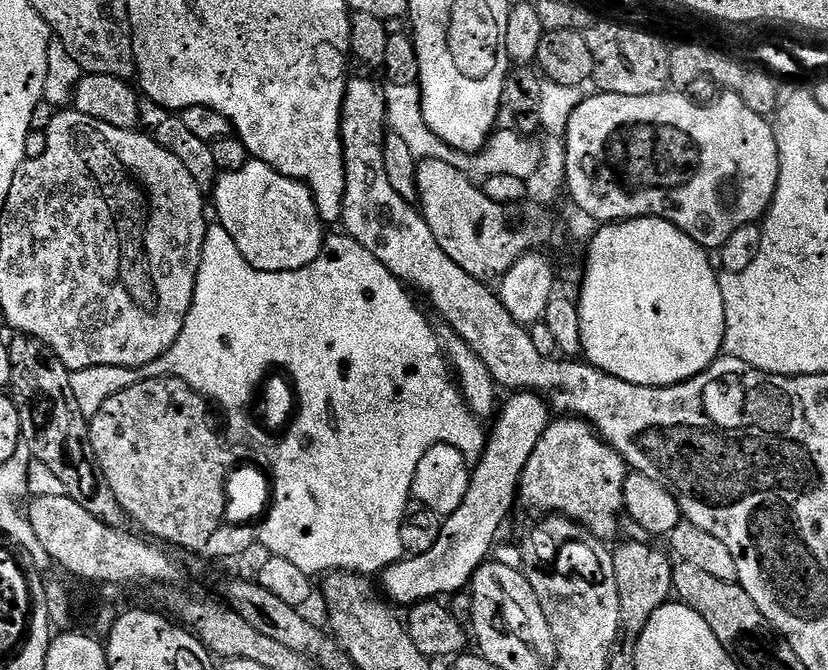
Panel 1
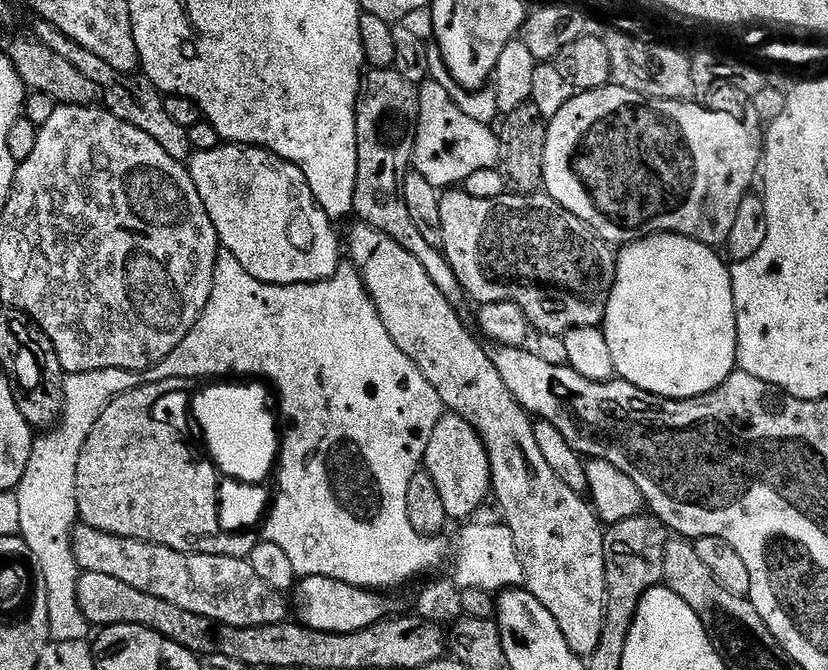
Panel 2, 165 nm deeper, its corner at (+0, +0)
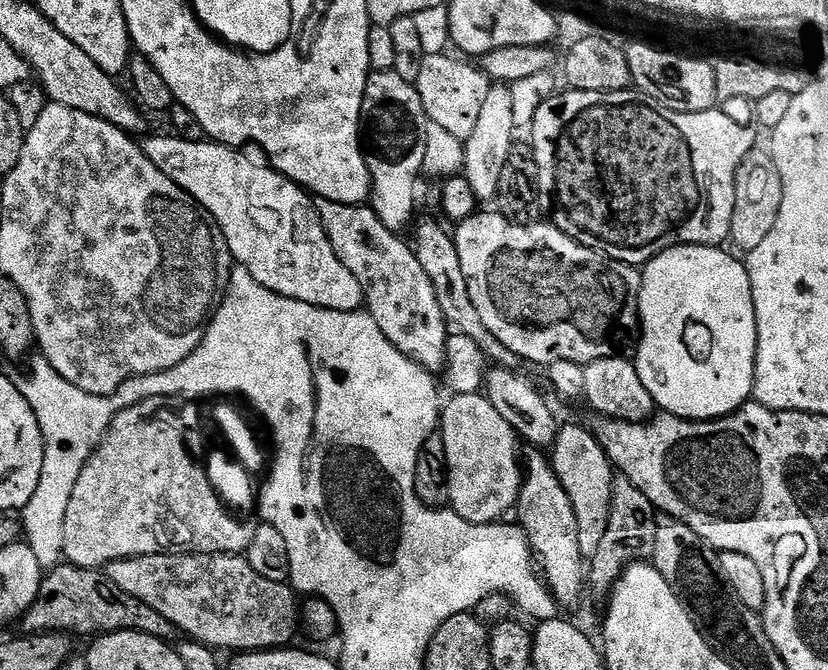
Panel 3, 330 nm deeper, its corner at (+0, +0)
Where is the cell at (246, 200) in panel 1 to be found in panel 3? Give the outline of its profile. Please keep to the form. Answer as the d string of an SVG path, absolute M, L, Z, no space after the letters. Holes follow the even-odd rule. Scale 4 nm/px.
M175 134L169 136L152 136L143 141L142 147L146 158L170 177L182 191L188 192L212 216L226 238L226 246L232 251L232 259L241 268L245 268L266 290L274 290L279 296L294 298L298 302L310 302L310 306L322 306L326 310L358 312L365 307L364 291L342 266L326 230L316 217L314 200L300 185L286 178L281 172L267 163L259 164L243 151L228 148L225 144L201 142L199 140L182 140Z

